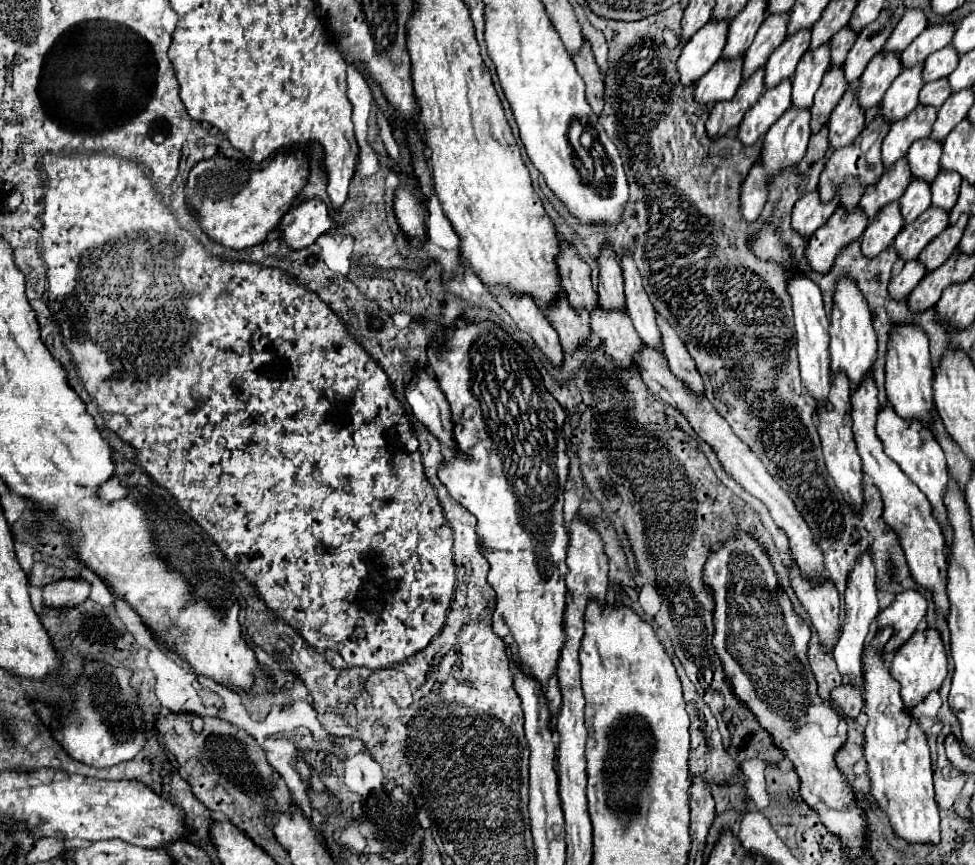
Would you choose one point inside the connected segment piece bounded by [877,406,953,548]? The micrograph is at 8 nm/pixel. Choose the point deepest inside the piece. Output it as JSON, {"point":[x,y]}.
{"point":[914,448]}

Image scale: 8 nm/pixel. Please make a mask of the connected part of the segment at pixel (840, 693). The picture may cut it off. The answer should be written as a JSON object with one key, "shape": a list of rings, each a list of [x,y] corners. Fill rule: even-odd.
{"shape":[[[845,684],[831,690],[831,702],[849,718],[857,718],[863,708],[861,692],[853,690],[853,686],[845,686]]]}

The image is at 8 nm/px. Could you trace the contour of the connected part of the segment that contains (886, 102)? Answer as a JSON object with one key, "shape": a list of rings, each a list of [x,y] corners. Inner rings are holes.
{"shape":[[[921,64],[909,70],[903,70],[893,84],[889,86],[889,90],[883,96],[881,102],[881,116],[891,124],[895,120],[903,120],[909,112],[915,110],[917,106],[917,96],[919,90],[923,88],[923,80],[921,80]]]}

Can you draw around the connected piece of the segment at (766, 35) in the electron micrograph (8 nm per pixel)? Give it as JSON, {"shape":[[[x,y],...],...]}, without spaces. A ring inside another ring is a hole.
{"shape":[[[769,14],[757,36],[755,42],[751,44],[751,48],[745,52],[745,60],[743,60],[743,80],[749,78],[757,68],[761,68],[767,58],[771,56],[771,52],[787,38],[787,14]]]}

